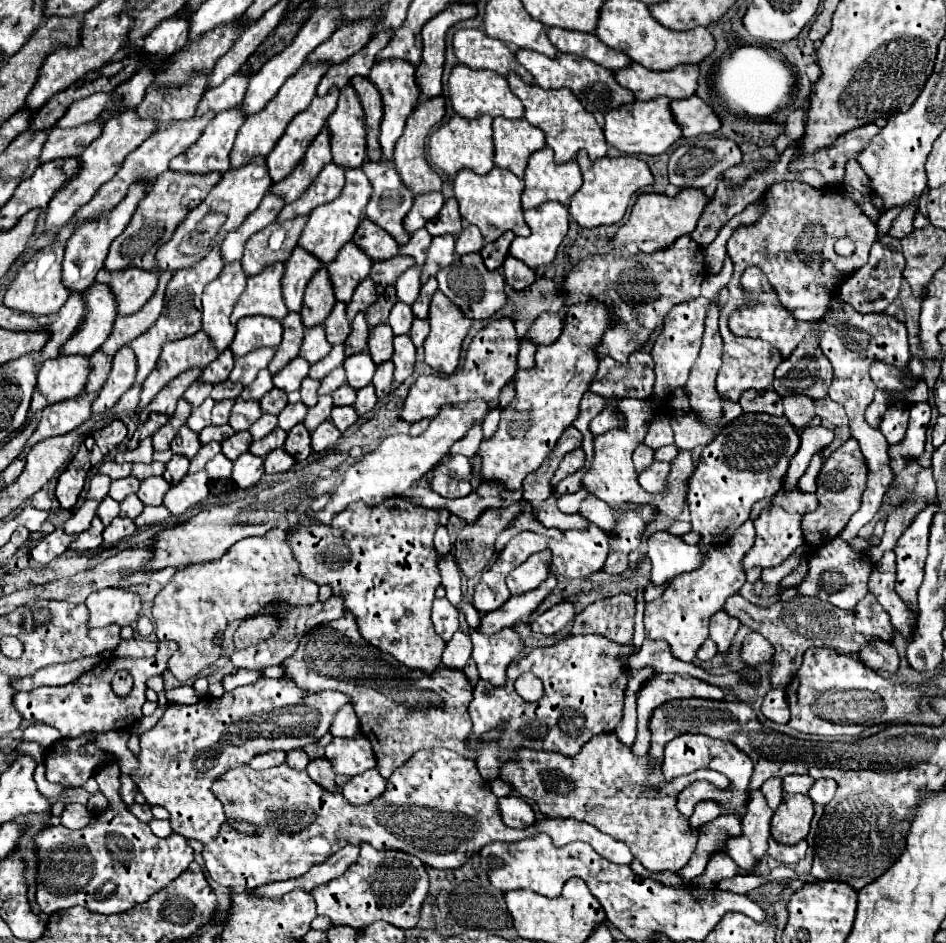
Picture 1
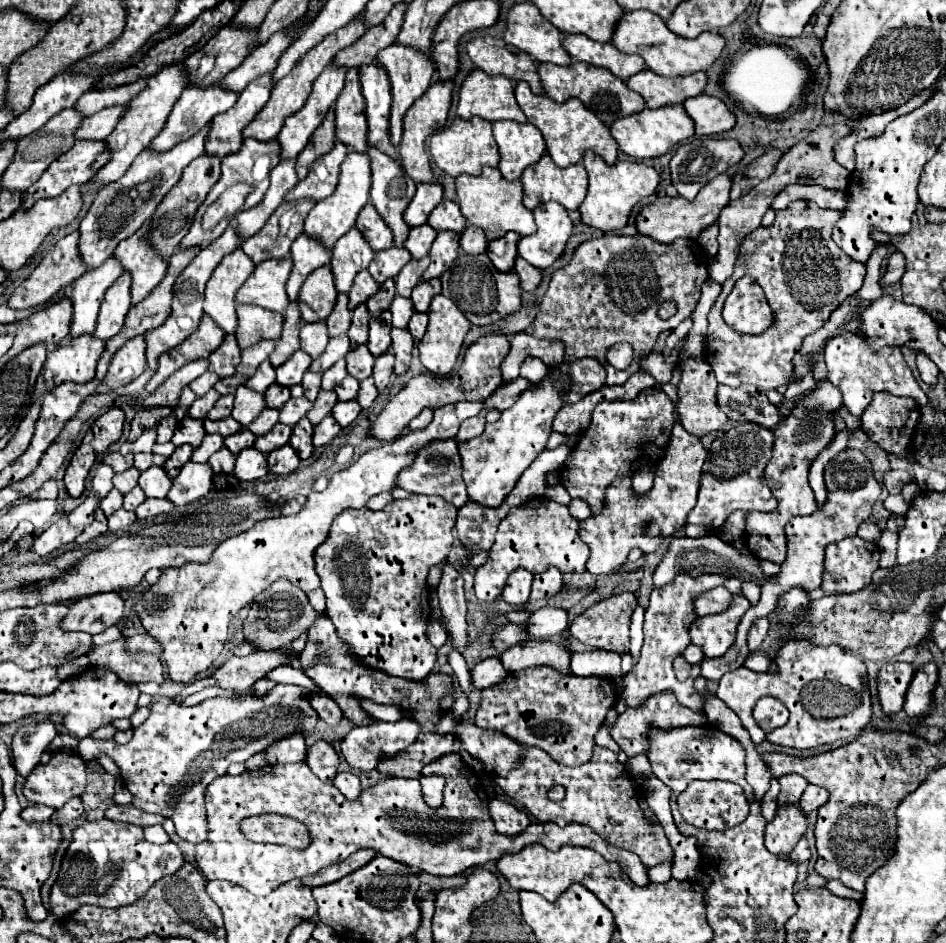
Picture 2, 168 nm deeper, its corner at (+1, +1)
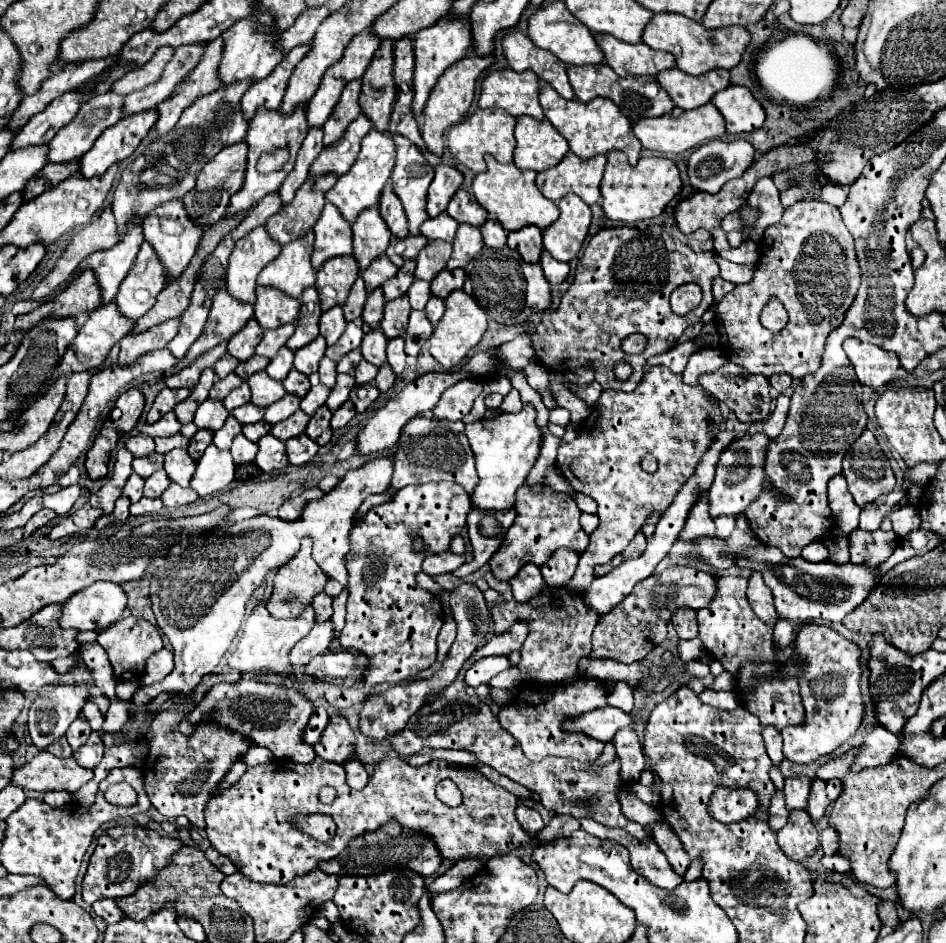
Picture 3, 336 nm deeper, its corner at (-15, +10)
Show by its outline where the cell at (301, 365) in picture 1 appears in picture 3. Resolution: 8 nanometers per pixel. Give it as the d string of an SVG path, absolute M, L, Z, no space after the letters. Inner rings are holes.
M318 336L316 340L312 340L310 344L306 344L304 348L296 350L296 358L294 358L294 368L300 370L302 374L312 374L318 370L318 362L326 352L326 340L324 336Z

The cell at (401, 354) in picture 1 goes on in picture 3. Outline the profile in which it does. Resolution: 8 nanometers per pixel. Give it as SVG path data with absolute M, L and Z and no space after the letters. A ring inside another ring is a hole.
M412 310L410 312L410 320L408 320L408 328L404 332L404 342L406 342L406 354L408 356L418 356L422 344L430 338L434 326L430 324L430 320L426 318L424 312L420 310Z

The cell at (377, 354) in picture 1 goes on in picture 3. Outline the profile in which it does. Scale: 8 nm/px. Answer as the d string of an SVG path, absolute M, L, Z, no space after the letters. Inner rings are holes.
M400 296L400 300L386 302L384 318L380 322L380 330L386 334L386 338L398 338L404 334L410 310L412 308L408 304L408 296Z

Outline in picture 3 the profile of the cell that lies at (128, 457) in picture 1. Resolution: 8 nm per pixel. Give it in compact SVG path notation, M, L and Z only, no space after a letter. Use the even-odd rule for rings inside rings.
M168 412L168 414L166 414L164 418L160 418L158 422L146 424L140 432L146 434L146 436L156 438L156 436L174 436L174 434L180 432L180 428L182 428L182 424L176 420L176 414L174 414L174 412Z

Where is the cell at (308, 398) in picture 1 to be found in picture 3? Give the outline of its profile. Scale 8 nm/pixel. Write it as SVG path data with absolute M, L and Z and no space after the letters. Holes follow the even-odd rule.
M324 356L324 358L320 360L318 374L320 374L320 382L322 382L324 386L334 388L334 384L336 384L336 374L338 374L338 372L336 372L336 362Z

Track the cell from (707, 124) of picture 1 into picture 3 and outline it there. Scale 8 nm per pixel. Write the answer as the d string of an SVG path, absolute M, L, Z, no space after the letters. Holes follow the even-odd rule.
M730 86L712 98L712 104L726 120L728 134L752 132L762 128L766 112L762 104L744 86Z

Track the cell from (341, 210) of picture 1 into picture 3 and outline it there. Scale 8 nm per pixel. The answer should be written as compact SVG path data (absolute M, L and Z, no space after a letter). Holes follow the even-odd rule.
M372 128L362 140L362 150L360 150L356 162L352 164L350 172L338 178L338 182L326 192L326 200L332 202L346 216L348 222L354 222L356 216L364 208L368 208L380 200L380 192L392 174L394 162L396 162L396 144L392 140L392 134L388 130L378 132L376 128Z

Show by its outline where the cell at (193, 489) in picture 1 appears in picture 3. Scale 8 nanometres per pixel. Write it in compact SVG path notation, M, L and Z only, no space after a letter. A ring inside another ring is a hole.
M210 444L210 448L198 460L198 468L196 468L196 474L190 482L190 486L200 496L210 496L232 484L234 470L236 470L236 466L232 462L230 452L220 450L214 444Z

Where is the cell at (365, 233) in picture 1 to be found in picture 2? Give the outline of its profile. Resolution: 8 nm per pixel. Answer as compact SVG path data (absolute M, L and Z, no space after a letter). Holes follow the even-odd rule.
M368 203L356 221L356 229L366 237L368 245L372 247L372 251L380 251L380 249L390 249L394 245L392 239L392 231L388 229L388 225L384 223L384 219L380 219L380 215L376 213L374 205Z

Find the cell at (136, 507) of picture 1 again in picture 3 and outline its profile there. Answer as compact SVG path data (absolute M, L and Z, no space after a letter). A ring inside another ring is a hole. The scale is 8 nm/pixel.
M158 470L154 472L150 478L146 478L146 484L144 484L144 496L148 498L158 498L162 496L162 492L170 486L170 480L168 480L168 474L164 470Z

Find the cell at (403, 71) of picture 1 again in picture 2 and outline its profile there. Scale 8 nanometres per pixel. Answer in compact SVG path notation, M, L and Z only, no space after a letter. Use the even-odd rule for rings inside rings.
M390 45L386 49L382 49L378 55L376 55L376 65L384 67L388 77L390 77L390 85L392 85L392 111L390 111L390 141L392 145L398 145L400 143L400 137L402 137L402 117L404 113L408 111L408 107L424 95L424 91L428 89L430 85L430 79L434 75L434 65L430 61L428 55L416 51L416 49L410 49L410 47L404 47L404 45Z

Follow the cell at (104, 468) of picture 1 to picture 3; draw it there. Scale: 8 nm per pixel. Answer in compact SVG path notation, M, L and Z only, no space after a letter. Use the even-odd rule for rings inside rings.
M130 436L126 438L126 448L134 454L134 456L146 456L150 452L154 452L154 440L150 436Z

